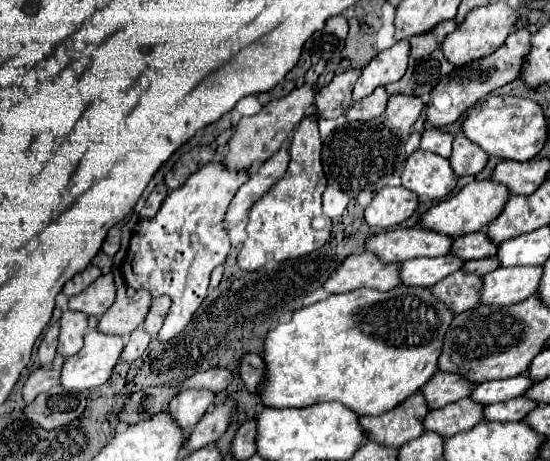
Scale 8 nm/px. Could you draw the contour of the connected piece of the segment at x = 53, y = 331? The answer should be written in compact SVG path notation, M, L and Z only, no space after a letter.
M53 323L47 329L47 333L45 333L45 337L43 337L41 345L39 345L39 361L41 361L41 365L47 365L47 363L53 361L55 349L57 349L57 337L59 337L59 323Z

